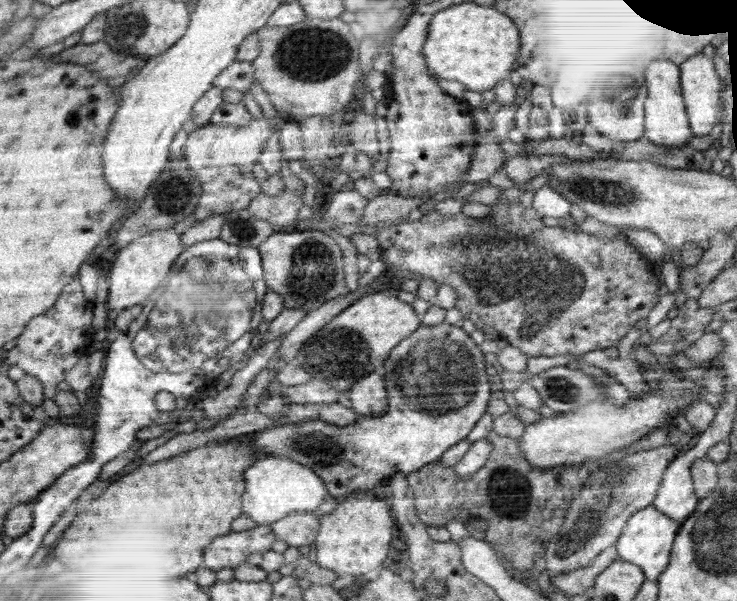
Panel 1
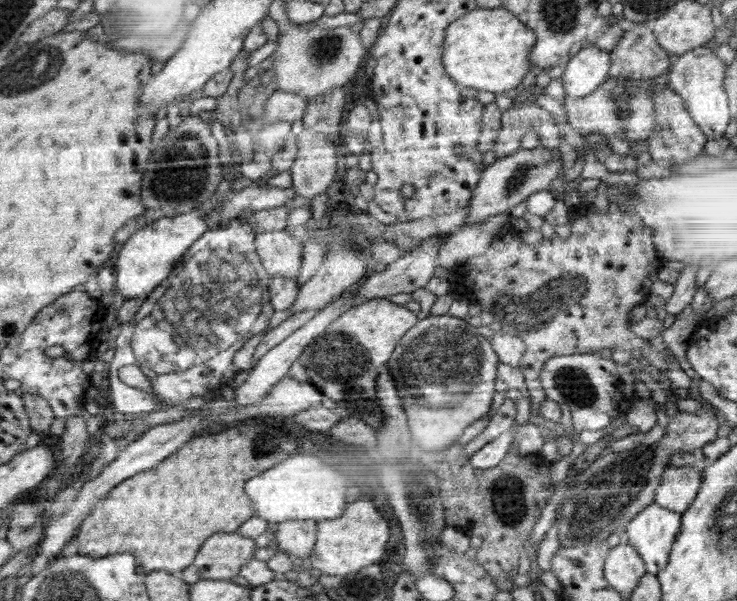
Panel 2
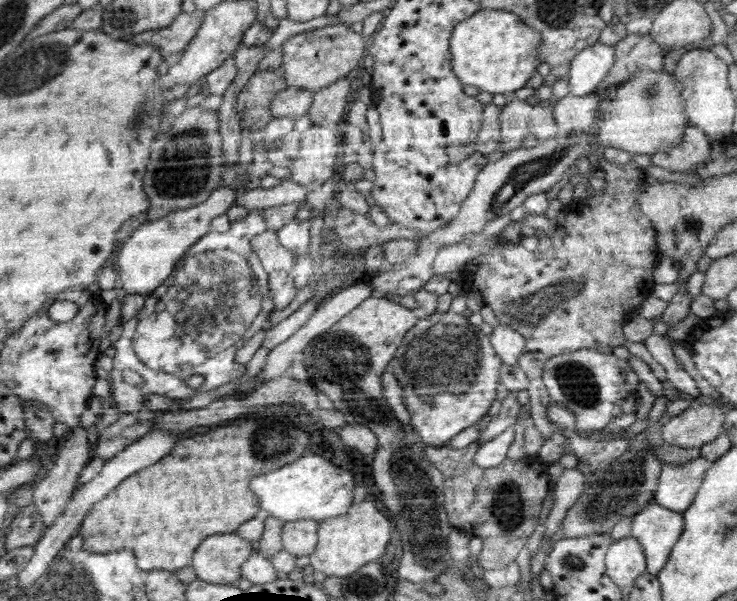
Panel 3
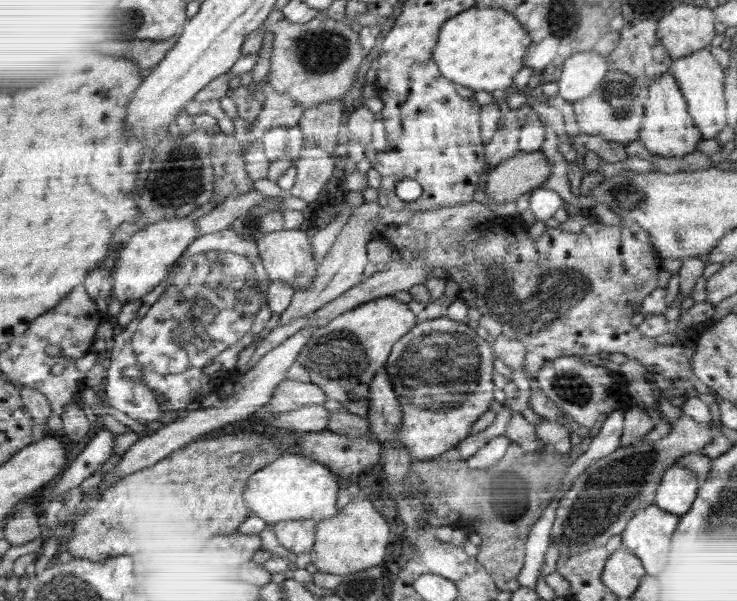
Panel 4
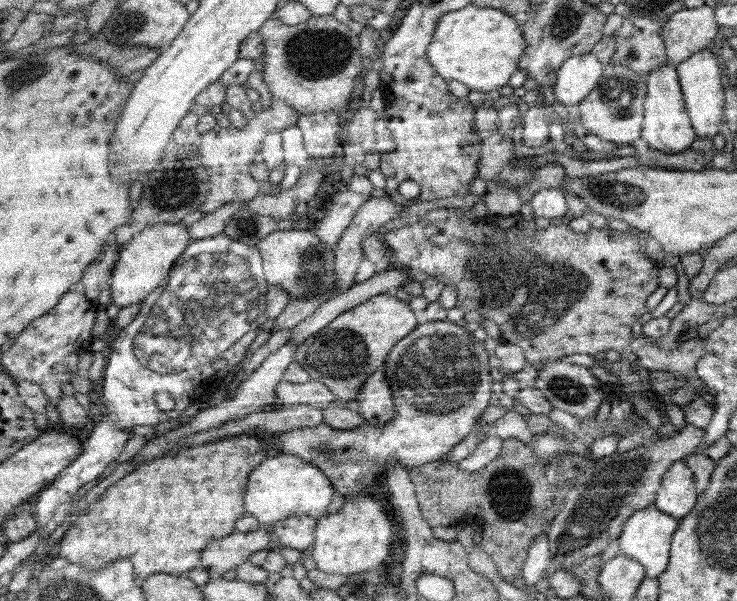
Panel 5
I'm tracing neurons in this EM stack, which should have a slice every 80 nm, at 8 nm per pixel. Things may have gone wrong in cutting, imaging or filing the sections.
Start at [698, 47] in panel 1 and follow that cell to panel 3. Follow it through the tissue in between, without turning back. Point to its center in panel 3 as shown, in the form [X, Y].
[684, 22]

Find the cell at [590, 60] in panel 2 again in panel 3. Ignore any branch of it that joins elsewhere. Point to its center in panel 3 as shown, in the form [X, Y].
[589, 68]

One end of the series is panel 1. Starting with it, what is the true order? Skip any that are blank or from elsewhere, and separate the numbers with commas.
1, 5, 4, 2, 3

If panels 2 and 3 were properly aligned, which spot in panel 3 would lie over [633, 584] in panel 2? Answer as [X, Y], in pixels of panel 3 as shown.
[633, 584]

